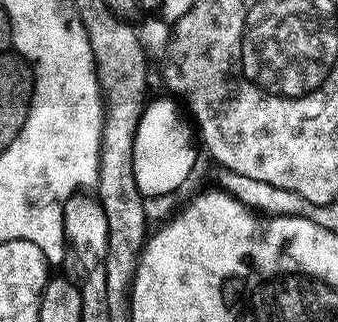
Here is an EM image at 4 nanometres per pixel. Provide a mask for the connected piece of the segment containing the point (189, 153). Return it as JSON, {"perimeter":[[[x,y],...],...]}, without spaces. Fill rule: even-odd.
{"perimeter":[[[154,103],[149,107],[150,104],[141,112],[142,120],[137,120],[133,132],[132,173],[135,174],[136,186],[144,200],[155,201],[180,190],[186,178],[193,173],[196,135],[191,124],[182,120],[181,113],[172,104]]]}

